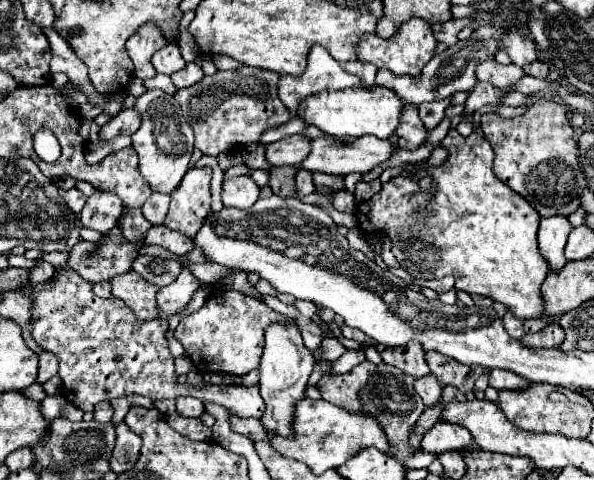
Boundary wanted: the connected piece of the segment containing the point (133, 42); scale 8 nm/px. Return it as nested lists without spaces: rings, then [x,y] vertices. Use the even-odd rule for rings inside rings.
[[[145,23],[139,27],[139,31],[127,41],[127,51],[135,65],[135,71],[133,71],[135,77],[139,77],[139,79],[155,77],[151,57],[155,51],[163,49],[167,43],[169,41],[165,39],[165,35],[157,23]]]

